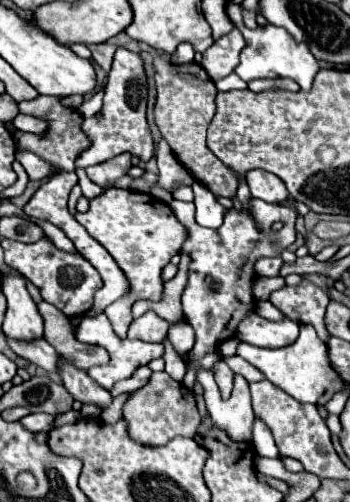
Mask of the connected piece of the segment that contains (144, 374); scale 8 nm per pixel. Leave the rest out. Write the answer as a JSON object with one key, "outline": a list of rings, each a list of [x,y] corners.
{"outline":[[[143,366],[139,372],[135,372],[135,376],[127,378],[127,380],[121,380],[121,382],[115,382],[113,388],[109,390],[109,394],[115,398],[115,396],[119,396],[123,392],[133,392],[133,390],[137,390],[147,384],[151,375],[152,370],[148,366]]]}

